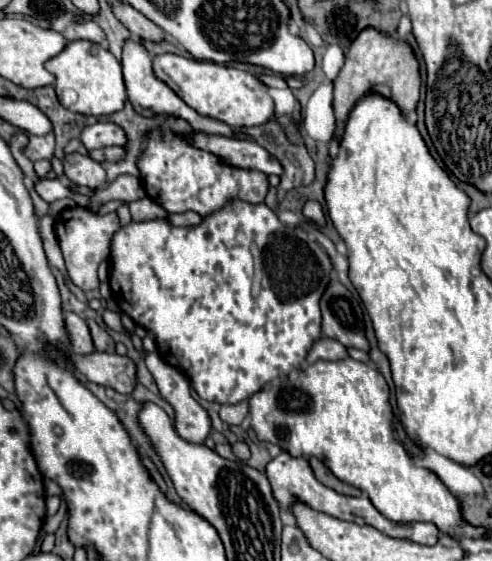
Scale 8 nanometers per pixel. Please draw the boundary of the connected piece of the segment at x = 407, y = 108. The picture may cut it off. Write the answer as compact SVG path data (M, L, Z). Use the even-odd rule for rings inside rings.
M365 29L357 35L353 45L349 47L349 53L345 55L345 65L341 67L337 79L333 81L333 111L335 111L335 141L341 141L345 123L349 119L351 109L357 105L359 99L377 93L387 99L391 99L403 115L409 115L415 111L419 101L419 63L411 51L411 47L397 37L387 37L375 29Z

